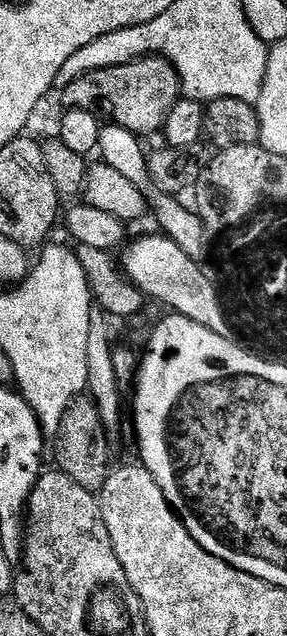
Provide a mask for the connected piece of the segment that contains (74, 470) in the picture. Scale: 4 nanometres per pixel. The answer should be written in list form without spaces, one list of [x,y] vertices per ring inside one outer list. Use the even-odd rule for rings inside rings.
[[[79,396],[68,404],[64,411],[64,420],[60,420],[60,432],[53,435],[54,458],[57,469],[72,476],[80,488],[88,488],[96,496],[101,495],[104,484],[108,480],[112,463],[110,463],[110,444],[106,440],[108,433],[101,424],[100,413],[97,406],[89,396]]]

